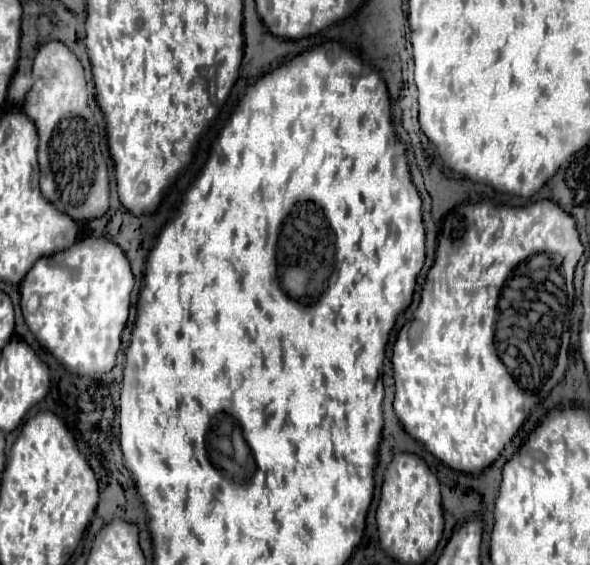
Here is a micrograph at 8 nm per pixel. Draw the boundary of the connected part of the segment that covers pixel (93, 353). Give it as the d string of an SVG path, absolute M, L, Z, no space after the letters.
M86 236L78 240L72 248L40 258L32 270L26 274L22 286L20 286L20 306L24 320L34 334L34 338L58 360L58 364L76 376L98 376L106 374L116 364L116 354L122 342L122 330L128 322L128 310L130 310L130 292L134 286L134 276L130 272L130 264L126 260L126 254L104 238Z

